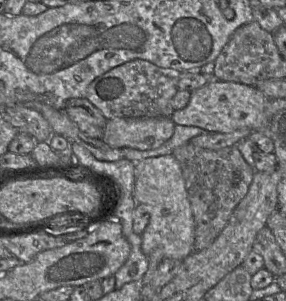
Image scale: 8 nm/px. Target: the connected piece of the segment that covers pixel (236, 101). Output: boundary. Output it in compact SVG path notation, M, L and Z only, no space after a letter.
M211 78L206 85L191 92L185 108L170 116L176 125L195 126L209 133L231 133L242 128L270 136L270 119L266 116L267 97L256 87Z

